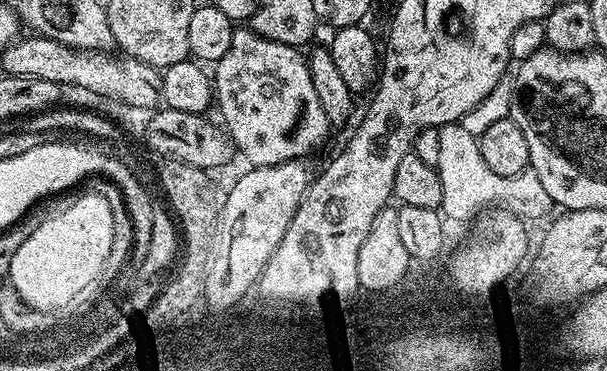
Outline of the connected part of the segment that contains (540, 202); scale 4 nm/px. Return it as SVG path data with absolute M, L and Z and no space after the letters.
M460 123L445 124L438 132L439 162L435 167L443 187L440 211L446 219L469 222L476 219L481 212L499 207L527 222L532 222L545 217L554 209L553 199L532 168L525 168L519 175L495 175L484 161L483 154L479 152L478 137L466 132Z

